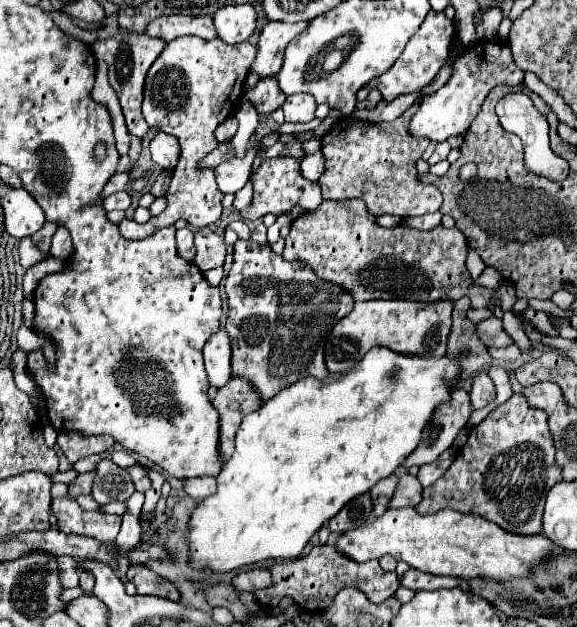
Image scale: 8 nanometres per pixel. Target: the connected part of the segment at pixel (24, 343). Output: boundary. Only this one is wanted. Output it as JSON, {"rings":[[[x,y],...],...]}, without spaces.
{"rings":[[[22,320],[22,326],[18,328],[16,338],[18,338],[18,348],[24,350],[24,352],[32,352],[32,350],[40,350],[40,348],[42,348],[46,358],[54,356],[54,346],[52,346],[52,342],[50,342],[46,336],[42,336],[42,334],[38,334],[38,332],[34,332],[34,330],[30,330],[30,328],[26,328],[24,320]]]}

